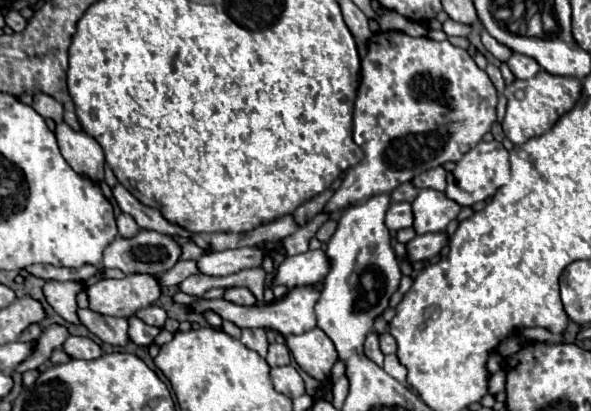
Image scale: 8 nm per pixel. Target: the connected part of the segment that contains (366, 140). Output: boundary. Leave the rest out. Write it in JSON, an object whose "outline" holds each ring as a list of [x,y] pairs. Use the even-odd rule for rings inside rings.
{"outline":[[[380,31],[380,33],[374,33],[368,41],[368,55],[362,59],[362,73],[360,73],[360,87],[358,87],[358,97],[356,97],[356,103],[354,103],[353,109],[353,131],[352,138],[364,151],[364,159],[350,167],[342,179],[342,185],[338,187],[338,191],[332,195],[332,199],[326,203],[326,207],[322,209],[322,213],[338,213],[342,209],[346,209],[348,205],[354,205],[362,199],[368,199],[372,195],[380,195],[380,193],[390,193],[394,191],[398,185],[406,183],[406,181],[412,181],[416,175],[428,171],[428,169],[434,169],[434,167],[440,167],[444,165],[446,161],[458,161],[466,151],[470,151],[492,127],[492,123],[496,121],[496,101],[498,101],[498,95],[496,95],[496,89],[490,81],[490,77],[486,75],[486,71],[482,71],[474,59],[470,57],[468,51],[460,49],[460,47],[454,47],[450,41],[432,41],[430,37],[410,37],[402,31]]]}

